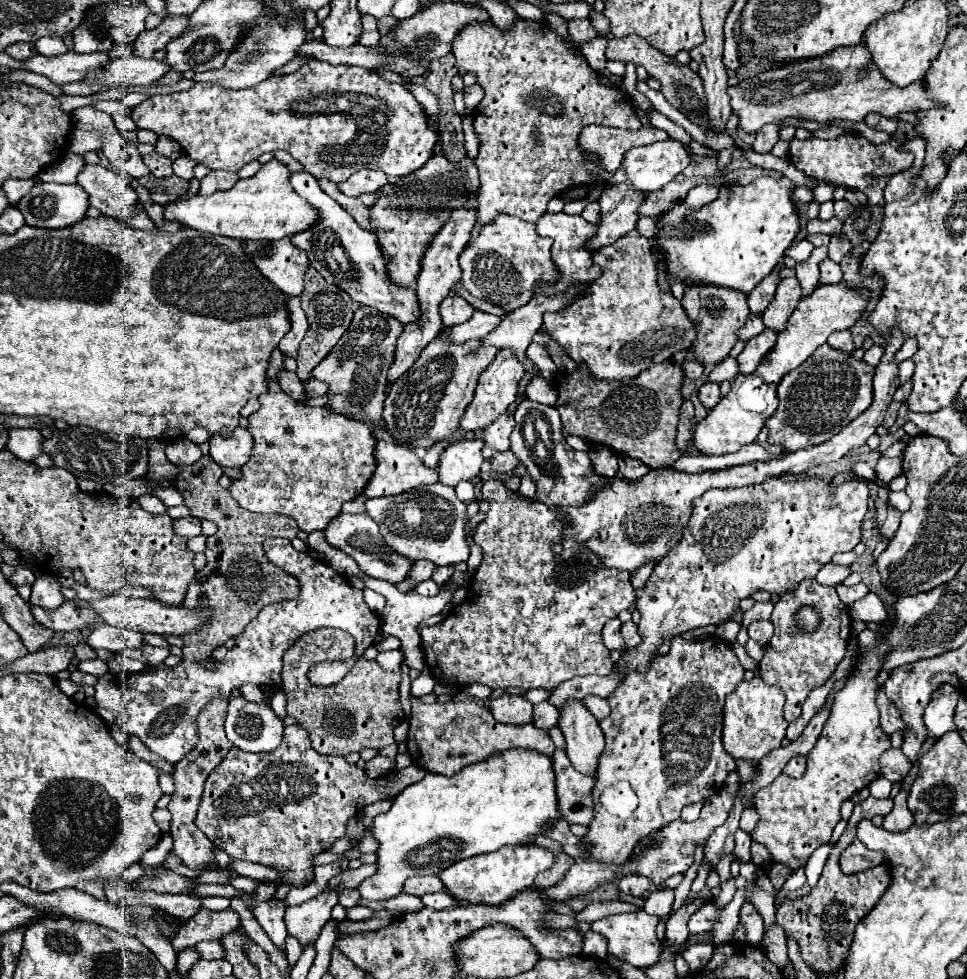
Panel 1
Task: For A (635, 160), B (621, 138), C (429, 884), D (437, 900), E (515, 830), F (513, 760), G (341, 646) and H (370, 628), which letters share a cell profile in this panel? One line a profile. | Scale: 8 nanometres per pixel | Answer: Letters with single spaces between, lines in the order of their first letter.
A
B
C
D
E F
G
H

